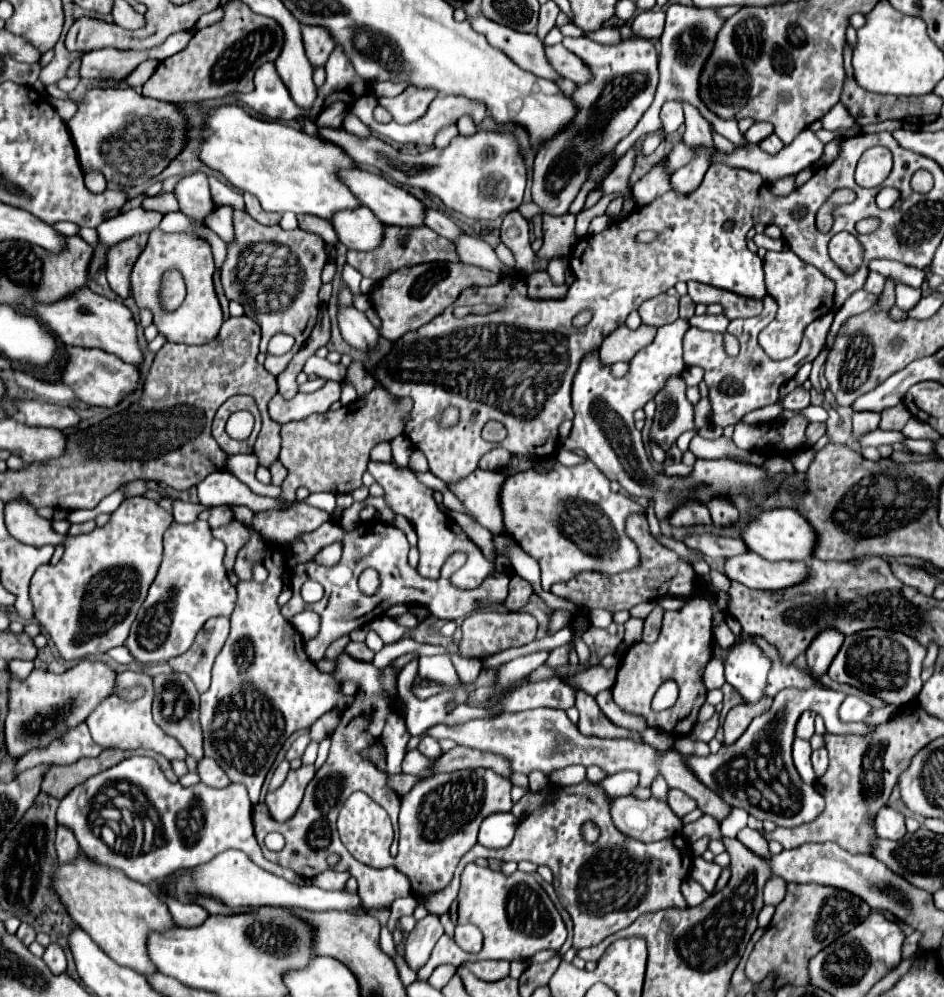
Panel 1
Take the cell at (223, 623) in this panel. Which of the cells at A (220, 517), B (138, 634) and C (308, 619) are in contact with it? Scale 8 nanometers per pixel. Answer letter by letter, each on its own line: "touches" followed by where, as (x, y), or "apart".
A: apart
B: touches (196, 634)
C: apart

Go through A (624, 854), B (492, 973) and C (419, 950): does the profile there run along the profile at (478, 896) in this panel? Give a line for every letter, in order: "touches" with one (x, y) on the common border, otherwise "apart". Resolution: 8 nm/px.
A: touches (460, 881)
B: touches (484, 959)
C: touches (430, 952)

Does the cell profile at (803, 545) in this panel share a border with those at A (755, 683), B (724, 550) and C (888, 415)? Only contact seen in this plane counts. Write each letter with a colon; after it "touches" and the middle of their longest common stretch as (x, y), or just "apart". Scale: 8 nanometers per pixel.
A: apart
B: touches (745, 544)
C: apart

